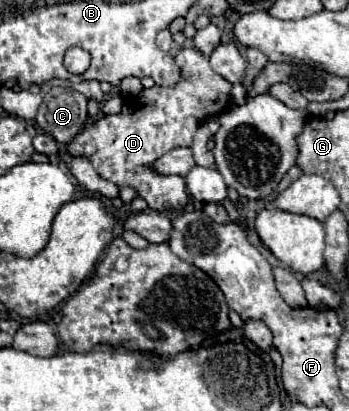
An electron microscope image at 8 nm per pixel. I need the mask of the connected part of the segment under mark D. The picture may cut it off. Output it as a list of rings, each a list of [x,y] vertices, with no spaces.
[[[179,49],[175,63],[181,71],[181,79],[175,85],[143,89],[141,95],[125,103],[119,115],[101,117],[67,145],[71,155],[87,157],[103,179],[119,187],[135,187],[139,197],[143,197],[155,211],[183,211],[189,203],[189,195],[183,177],[159,175],[151,171],[149,165],[171,149],[191,147],[199,121],[225,111],[231,91],[231,83],[223,81],[223,77],[211,69],[209,59],[197,49]]]

